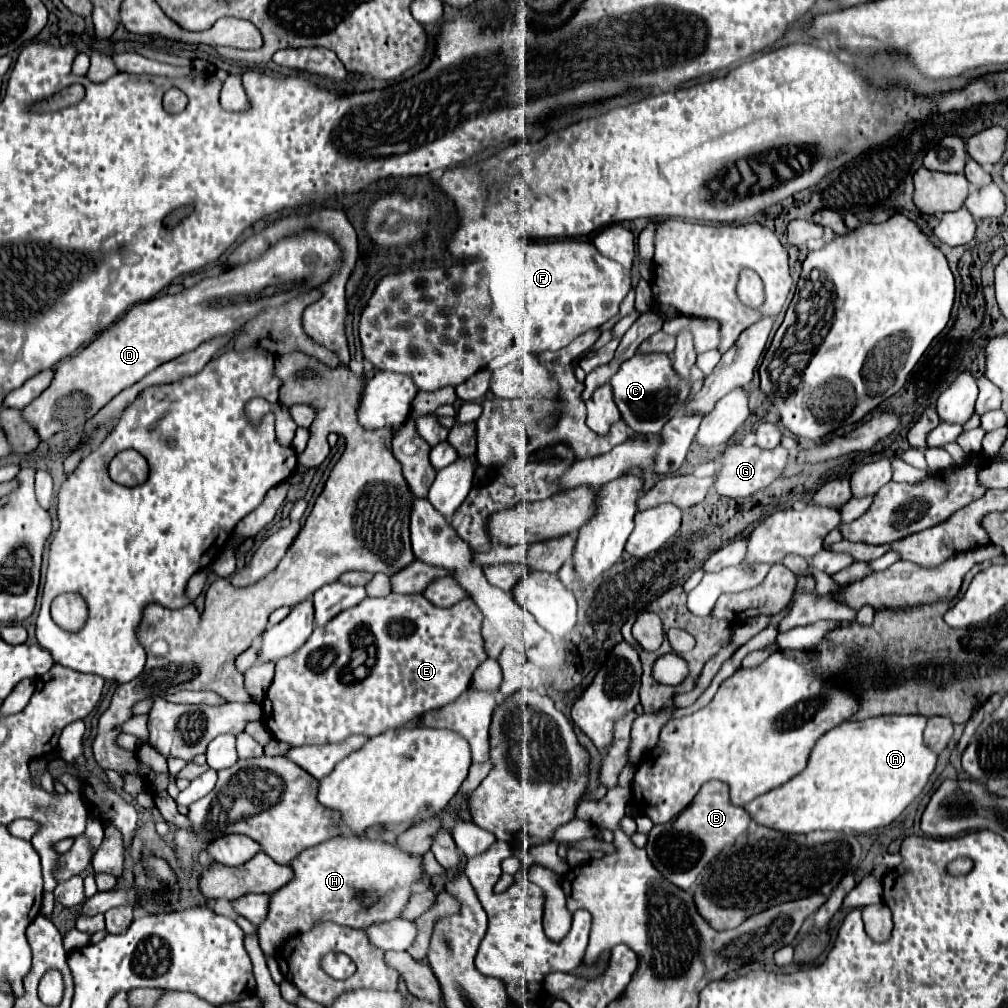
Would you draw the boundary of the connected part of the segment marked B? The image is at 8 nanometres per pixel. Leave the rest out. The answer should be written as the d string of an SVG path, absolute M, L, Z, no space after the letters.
M709 781L701 787L695 799L679 817L669 823L655 825L649 833L647 855L655 869L681 889L689 889L703 873L705 865L715 859L723 847L733 845L735 839L749 829L751 815L743 807L735 807L729 799L729 785L723 781Z

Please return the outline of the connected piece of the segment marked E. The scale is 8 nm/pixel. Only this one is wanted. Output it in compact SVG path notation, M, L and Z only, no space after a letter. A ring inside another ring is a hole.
M391 593L381 599L367 597L359 605L341 611L325 627L315 627L313 635L295 657L277 661L273 683L263 701L265 723L277 741L291 747L343 743L351 735L375 737L389 729L401 729L423 713L455 701L469 689L473 671L487 659L481 623L483 615L473 599L443 609L435 607L423 595ZM357 641L363 645L369 643L369 657L367 647L359 653L355 647Z

